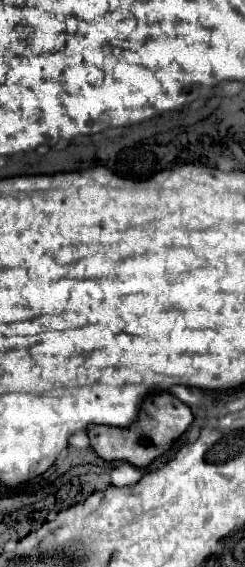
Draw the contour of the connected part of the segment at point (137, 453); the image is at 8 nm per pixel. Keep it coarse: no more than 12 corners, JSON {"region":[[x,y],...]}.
{"region":[[175,395],[145,399],[131,427],[91,425],[93,451],[143,469],[195,417]]}

